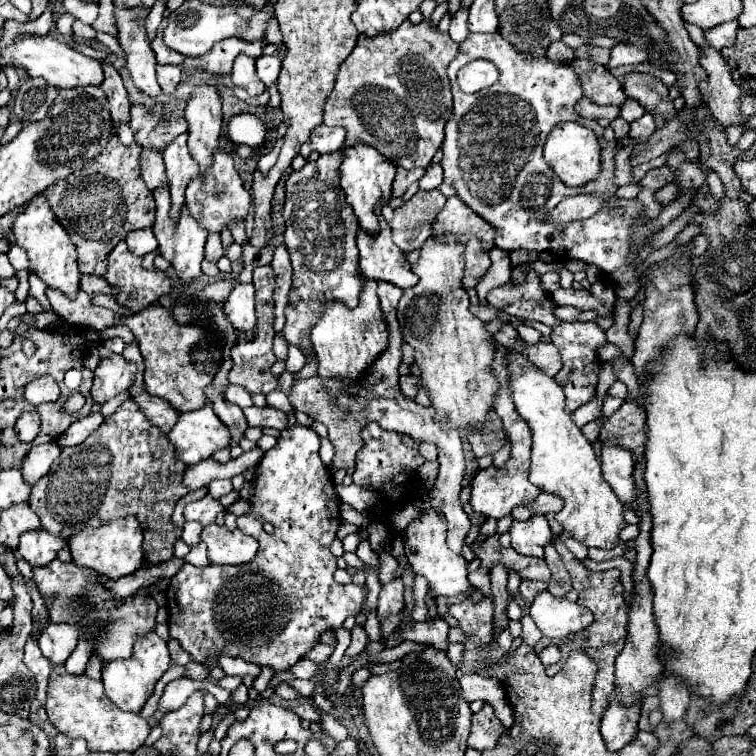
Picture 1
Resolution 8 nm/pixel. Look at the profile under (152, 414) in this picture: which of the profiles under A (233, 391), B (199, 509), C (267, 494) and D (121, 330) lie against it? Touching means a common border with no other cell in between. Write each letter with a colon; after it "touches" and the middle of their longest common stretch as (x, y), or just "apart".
A: apart
B: apart
C: apart
D: apart

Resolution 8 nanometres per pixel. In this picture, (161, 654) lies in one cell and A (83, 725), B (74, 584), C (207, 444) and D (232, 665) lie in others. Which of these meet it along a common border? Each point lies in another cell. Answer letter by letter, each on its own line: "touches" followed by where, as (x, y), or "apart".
A: touches (114, 703)
B: touches (132, 650)
C: apart
D: apart

